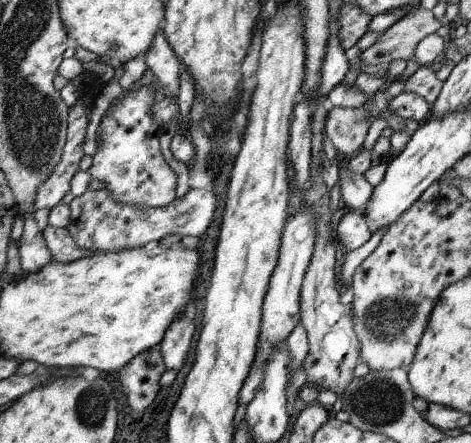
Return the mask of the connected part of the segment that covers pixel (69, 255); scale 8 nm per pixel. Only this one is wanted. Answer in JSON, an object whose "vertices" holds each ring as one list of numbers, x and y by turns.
{"vertices":[[47,224,42,234,52,259,56,262,69,263,93,253,75,243,68,227,54,228,51,224]]}

